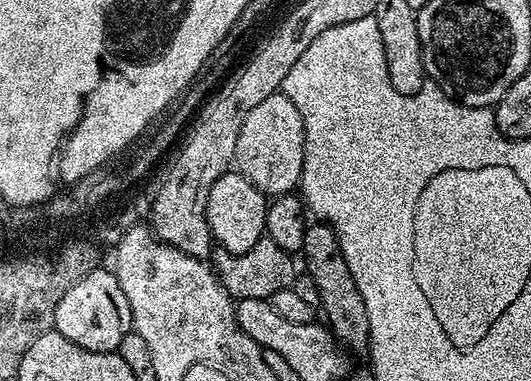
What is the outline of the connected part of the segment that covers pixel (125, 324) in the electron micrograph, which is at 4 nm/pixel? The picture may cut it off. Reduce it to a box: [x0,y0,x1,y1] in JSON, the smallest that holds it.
[54,271,133,352]

